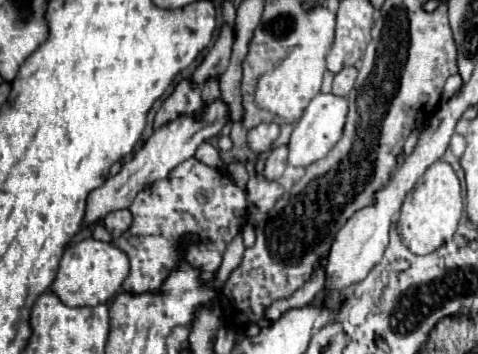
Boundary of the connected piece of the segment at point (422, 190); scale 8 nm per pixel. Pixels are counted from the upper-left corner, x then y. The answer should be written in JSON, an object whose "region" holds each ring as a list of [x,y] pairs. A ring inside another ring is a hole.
{"region":[[[446,162],[432,164],[426,174],[416,182],[414,190],[406,194],[400,220],[398,220],[398,234],[402,242],[408,246],[414,254],[430,254],[438,250],[456,230],[458,220],[462,216],[462,192],[460,192],[460,180],[454,174],[452,166]]]}

